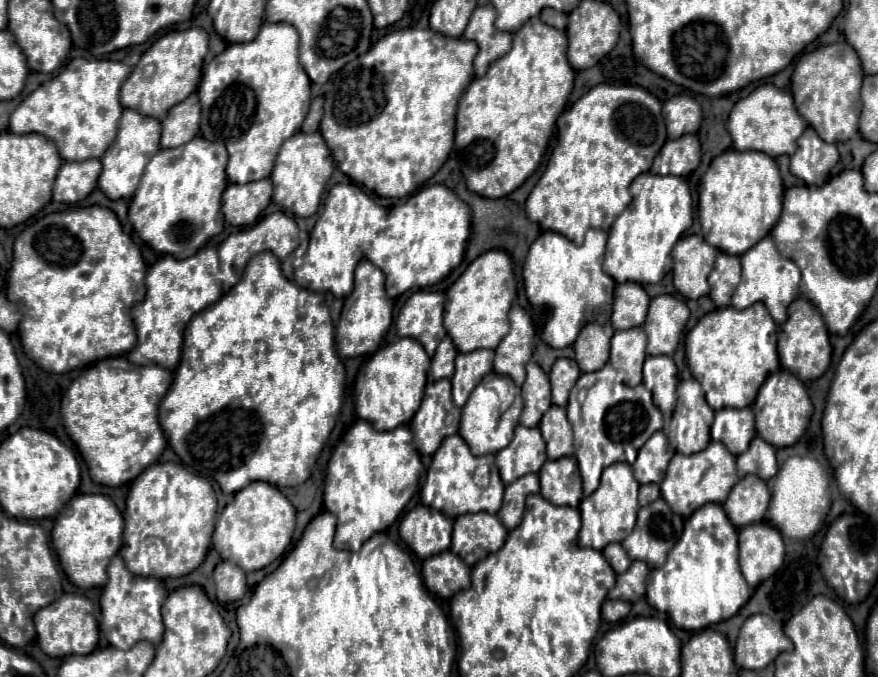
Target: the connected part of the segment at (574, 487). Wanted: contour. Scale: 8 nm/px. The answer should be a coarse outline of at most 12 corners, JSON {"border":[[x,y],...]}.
{"border":[[575,457],[549,459],[539,471],[541,497],[579,507]]}

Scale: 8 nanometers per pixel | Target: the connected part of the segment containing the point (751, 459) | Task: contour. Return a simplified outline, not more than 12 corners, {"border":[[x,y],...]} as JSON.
{"border":[[755,437],[737,455],[737,475],[771,479],[777,473],[775,447]]}

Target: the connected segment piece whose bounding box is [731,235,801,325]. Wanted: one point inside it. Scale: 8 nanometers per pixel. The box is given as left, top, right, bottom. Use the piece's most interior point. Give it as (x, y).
(768, 277)

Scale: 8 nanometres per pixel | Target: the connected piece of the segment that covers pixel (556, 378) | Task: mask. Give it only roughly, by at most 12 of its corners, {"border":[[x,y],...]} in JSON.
{"border":[[557,359],[551,377],[551,401],[565,407],[581,371],[573,359]]}

